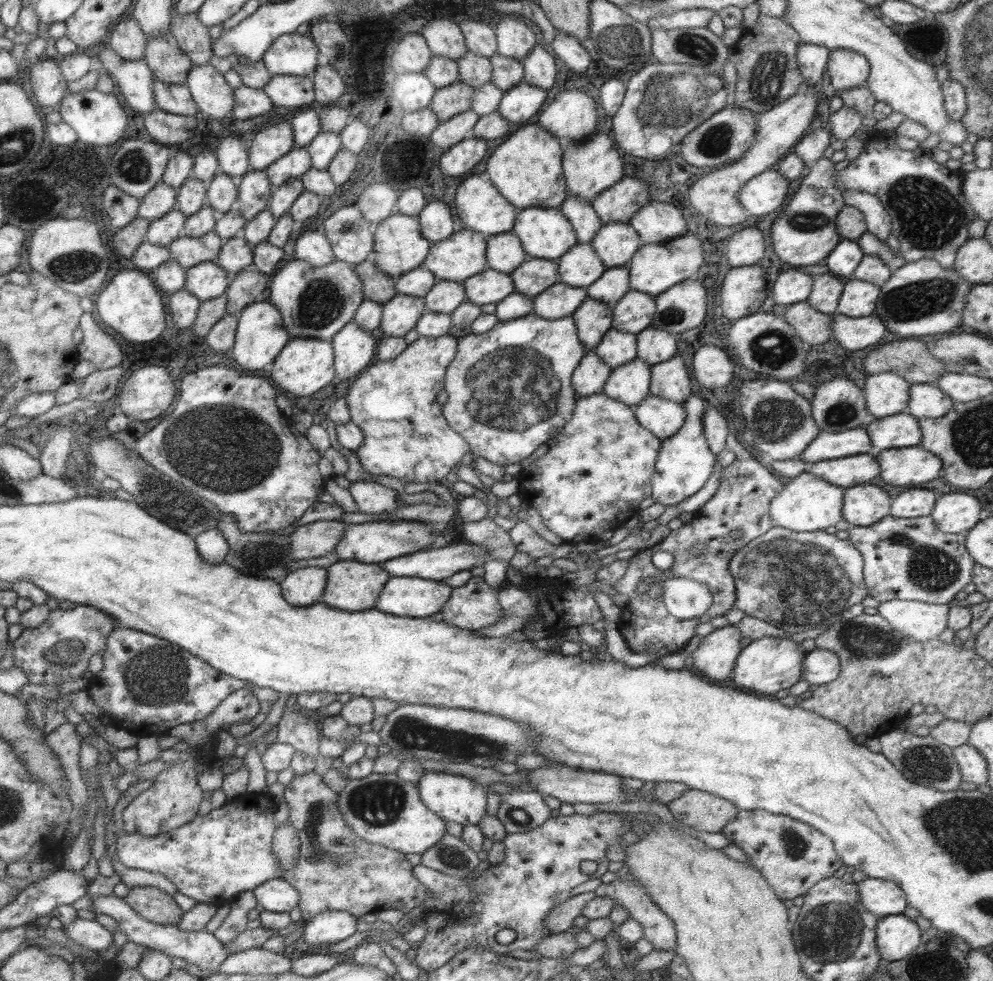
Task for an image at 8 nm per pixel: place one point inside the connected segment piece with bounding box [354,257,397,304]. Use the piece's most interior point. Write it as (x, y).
(376, 285)

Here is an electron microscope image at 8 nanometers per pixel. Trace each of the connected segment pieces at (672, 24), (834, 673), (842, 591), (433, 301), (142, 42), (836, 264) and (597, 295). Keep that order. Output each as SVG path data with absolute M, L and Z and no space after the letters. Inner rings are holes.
M691 8L690 10L680 10L680 12L675 12L670 16L657 16L656 18L651 18L646 22L646 25L651 30L658 28L682 29L683 27L707 27L715 14L717 14L717 12L709 8Z
M815 648L804 657L801 680L810 685L824 686L836 680L841 671L842 662L835 652Z
M774 524L766 534L755 538L730 559L729 571L735 578L735 587L737 588L736 608L743 610L748 616L773 625L776 624L780 628L792 628L792 632L805 631L805 629L813 627L815 624L828 624L828 619L831 616L840 615L843 610L846 610L853 604L860 604L868 596L868 589L863 577L863 556L861 552L849 539L840 539L834 534L828 534L826 531L796 532Z
M439 280L423 297L428 311L449 315L460 303L468 300L463 284L450 280Z
M130 13L128 15L110 29L106 44L122 58L137 61L145 57L147 36L140 23L134 20Z
M842 239L824 262L832 274L852 279L854 270L864 255L865 252L860 249L856 241Z
M628 266L608 267L602 276L594 284L590 284L586 290L588 297L613 306L631 290Z

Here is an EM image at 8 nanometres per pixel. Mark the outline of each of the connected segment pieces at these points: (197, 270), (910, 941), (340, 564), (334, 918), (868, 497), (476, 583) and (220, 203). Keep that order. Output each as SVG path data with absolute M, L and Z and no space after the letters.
M215 261L196 263L186 270L185 290L201 301L210 300L226 293L231 276Z
M902 914L878 918L876 942L882 959L899 961L921 944L921 930L916 923Z
M339 559L327 568L327 585L321 601L331 607L352 610L352 612L374 608L384 584L390 578L390 574L384 568L380 568L378 564Z
M326 910L306 921L303 927L306 944L330 944L346 940L356 932L357 917L348 911Z
M871 483L845 488L843 519L856 526L876 524L890 514L892 500L888 492Z
M472 576L465 585L453 588L450 598L441 610L444 614L442 621L455 627L473 631L494 624L503 616L503 608L498 602L498 592L500 592L501 587L507 583L507 580L504 580L499 587L494 587L487 584L486 581L484 581L484 577Z
M224 172L217 174L209 182L207 198L209 206L223 214L232 212L238 207L238 181Z

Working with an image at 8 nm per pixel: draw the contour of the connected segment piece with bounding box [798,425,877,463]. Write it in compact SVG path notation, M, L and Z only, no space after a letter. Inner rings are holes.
M863 426L844 432L826 432L821 430L808 448L799 457L804 462L820 462L821 460L839 459L857 454L876 454L870 435Z

